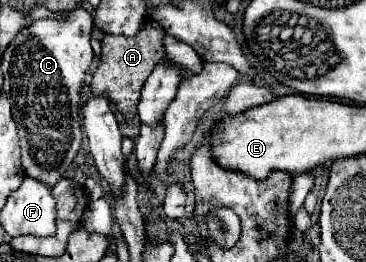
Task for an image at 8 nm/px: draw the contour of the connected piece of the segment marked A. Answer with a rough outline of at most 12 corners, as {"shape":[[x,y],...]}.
{"shape":[[166,31],[106,35],[92,77],[124,137],[138,137],[136,105]]}

